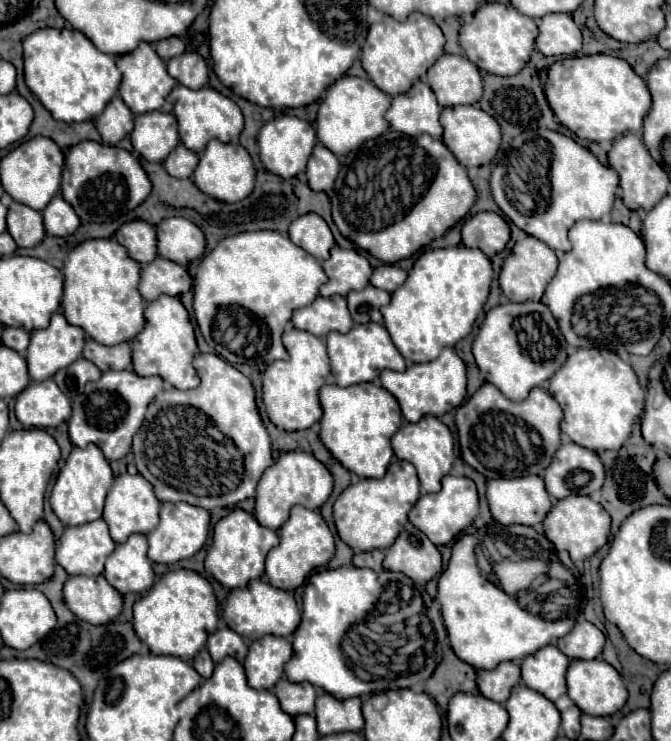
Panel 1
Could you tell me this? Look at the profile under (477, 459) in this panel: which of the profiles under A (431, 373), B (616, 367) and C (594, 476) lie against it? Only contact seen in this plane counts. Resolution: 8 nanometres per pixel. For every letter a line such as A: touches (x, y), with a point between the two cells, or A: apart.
A: touches (461, 403)
B: touches (559, 406)
C: touches (551, 459)

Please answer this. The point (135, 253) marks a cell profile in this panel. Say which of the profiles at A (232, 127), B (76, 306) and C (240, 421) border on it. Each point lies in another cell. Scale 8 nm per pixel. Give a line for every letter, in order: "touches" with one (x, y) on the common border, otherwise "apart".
A: apart
B: touches (127, 252)
C: apart

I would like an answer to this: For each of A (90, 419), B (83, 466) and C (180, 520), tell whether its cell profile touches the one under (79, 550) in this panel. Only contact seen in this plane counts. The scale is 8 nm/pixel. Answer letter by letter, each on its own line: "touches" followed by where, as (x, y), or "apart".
A: apart
B: touches (83, 524)
C: apart

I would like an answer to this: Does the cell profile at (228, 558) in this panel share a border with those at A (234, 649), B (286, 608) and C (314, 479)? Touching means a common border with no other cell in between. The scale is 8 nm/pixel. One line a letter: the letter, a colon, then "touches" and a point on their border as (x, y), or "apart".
A: apart
B: touches (246, 584)
C: touches (261, 524)

